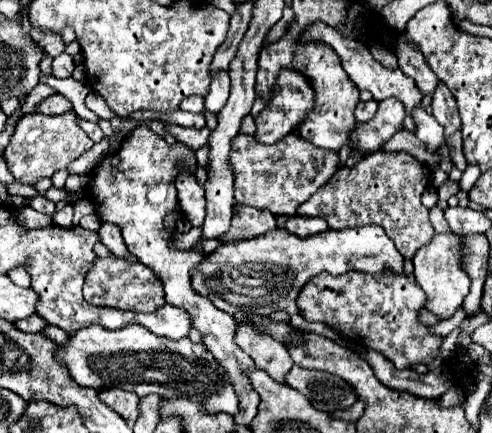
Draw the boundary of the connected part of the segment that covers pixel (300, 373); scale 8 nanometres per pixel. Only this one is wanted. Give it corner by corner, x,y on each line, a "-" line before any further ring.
292,366
286,376
286,382
294,390
302,392
318,410
348,410
358,400
356,390
346,380
340,380
338,376
332,376
328,372

